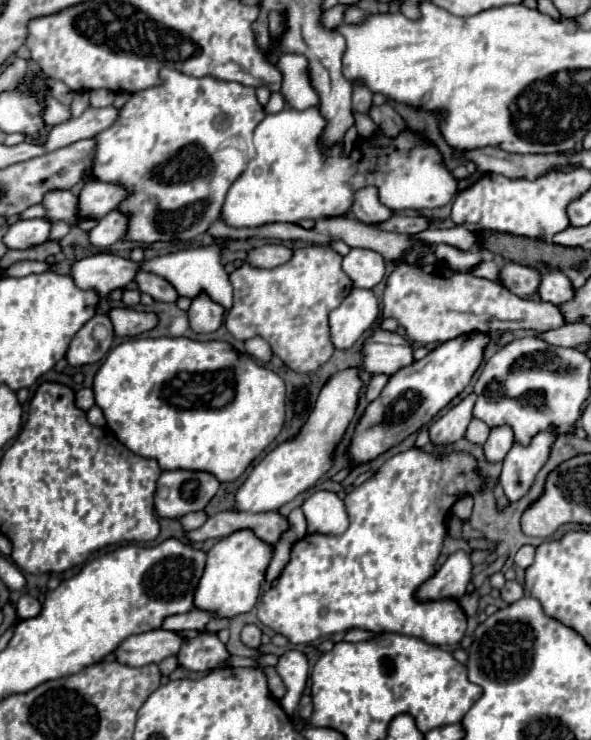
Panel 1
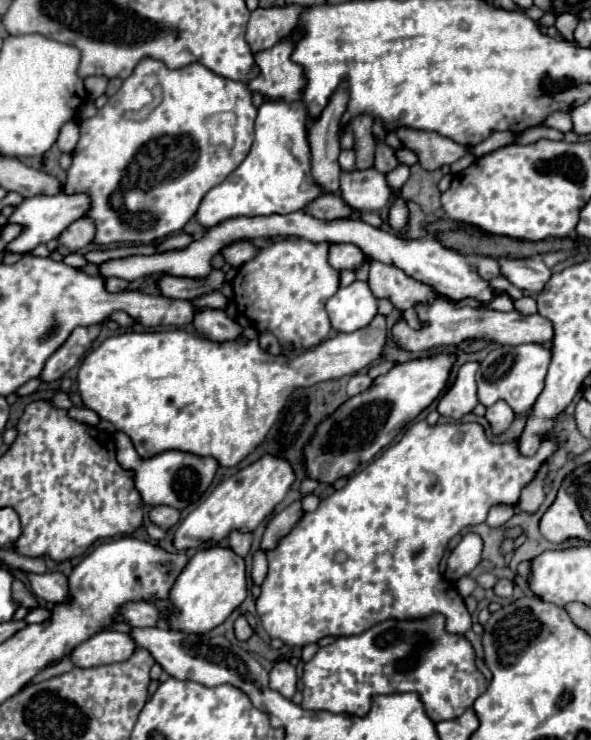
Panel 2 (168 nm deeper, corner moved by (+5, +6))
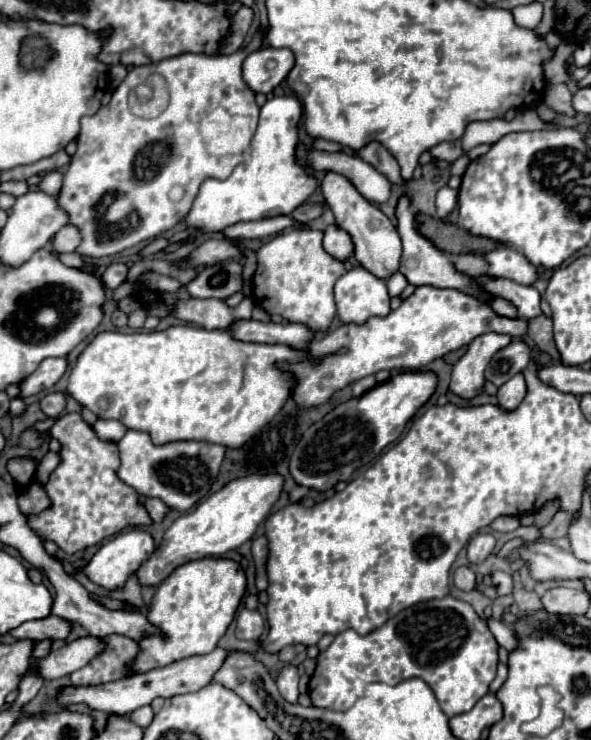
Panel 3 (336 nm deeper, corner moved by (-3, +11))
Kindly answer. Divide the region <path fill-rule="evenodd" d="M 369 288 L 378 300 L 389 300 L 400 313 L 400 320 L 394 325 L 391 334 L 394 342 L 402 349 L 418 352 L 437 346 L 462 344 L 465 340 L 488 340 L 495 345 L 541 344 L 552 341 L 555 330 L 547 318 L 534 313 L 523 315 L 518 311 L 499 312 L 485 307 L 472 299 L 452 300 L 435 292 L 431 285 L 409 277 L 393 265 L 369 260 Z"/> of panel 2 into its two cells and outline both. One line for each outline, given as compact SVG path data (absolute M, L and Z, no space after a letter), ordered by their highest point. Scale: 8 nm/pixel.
M375 260L369 261L371 266L368 275L368 284L371 292L373 292L375 298L378 300L389 300L393 304L394 309L400 313L400 320L405 321L407 326L411 326L411 329L419 329L421 326L418 316L420 306L431 306L432 302L437 300L446 301L446 303L458 306L458 308L463 306L469 306L473 309L485 308L485 305L480 301L472 299L452 300L451 296L444 296L441 293L437 293L435 289L431 288L431 285L426 285L423 281L417 281L413 277L409 277L405 272L393 265L387 265Z
M437 300L431 306L420 306L418 310L419 329L411 329L405 321L399 320L391 331L394 342L402 349L418 352L437 346L462 344L465 340L488 340L495 345L541 344L552 341L555 330L547 318L534 313L523 315L518 311L499 312L485 307L473 309L469 306L450 305L446 301Z

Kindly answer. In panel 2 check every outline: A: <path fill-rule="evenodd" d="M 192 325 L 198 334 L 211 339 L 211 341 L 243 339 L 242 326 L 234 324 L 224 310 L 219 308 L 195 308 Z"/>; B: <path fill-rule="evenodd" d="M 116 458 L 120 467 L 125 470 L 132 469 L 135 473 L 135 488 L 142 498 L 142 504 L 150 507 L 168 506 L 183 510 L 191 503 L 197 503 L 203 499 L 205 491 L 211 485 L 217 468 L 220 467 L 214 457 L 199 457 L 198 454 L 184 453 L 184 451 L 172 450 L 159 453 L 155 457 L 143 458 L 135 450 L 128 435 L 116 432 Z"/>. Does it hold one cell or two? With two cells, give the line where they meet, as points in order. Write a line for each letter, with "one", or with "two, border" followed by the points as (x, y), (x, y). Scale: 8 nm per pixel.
A: one
B: one

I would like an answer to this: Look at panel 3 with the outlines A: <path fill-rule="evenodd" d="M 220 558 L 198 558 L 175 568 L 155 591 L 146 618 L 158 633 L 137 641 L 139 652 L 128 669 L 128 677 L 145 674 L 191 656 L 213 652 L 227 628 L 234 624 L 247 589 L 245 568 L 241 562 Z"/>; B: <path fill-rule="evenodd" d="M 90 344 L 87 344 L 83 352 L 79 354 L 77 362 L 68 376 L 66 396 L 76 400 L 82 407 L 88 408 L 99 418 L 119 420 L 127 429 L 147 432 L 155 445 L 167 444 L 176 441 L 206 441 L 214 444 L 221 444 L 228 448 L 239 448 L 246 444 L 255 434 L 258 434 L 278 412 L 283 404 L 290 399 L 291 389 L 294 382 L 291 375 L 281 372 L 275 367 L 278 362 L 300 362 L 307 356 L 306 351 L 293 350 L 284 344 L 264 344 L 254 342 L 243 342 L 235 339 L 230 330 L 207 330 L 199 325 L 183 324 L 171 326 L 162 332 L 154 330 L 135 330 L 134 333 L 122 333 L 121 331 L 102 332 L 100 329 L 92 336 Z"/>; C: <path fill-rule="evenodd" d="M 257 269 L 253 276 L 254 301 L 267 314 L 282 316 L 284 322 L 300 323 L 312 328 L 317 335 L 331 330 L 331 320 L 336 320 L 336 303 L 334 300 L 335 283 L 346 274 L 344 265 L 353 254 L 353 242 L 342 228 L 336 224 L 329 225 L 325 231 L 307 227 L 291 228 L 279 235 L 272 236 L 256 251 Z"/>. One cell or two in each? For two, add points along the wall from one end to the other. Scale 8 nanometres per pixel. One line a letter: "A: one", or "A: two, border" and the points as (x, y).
A: one
B: one
C: two, border (323, 231), (322, 247), (342, 261)

